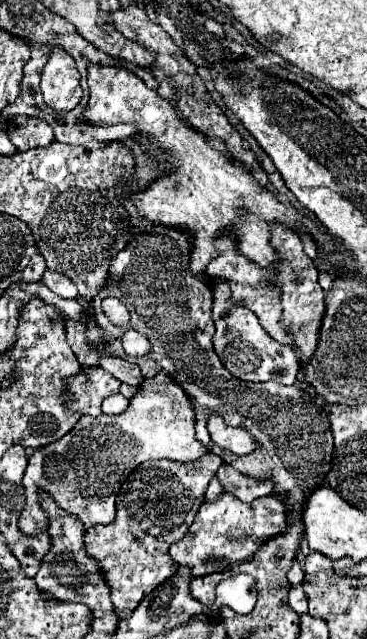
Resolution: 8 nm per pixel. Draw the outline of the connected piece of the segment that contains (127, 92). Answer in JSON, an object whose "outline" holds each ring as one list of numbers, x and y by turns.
{"outline":[[90,65,88,67,88,85,90,85,90,101,84,111,84,119,94,125,114,125,114,123,134,123,138,125,140,137,152,137,150,151,154,145,158,149,168,149,176,163,176,171,154,181,146,191,134,195,134,205,140,215,148,221,160,225,182,227,194,233,194,251,190,269,192,273,206,271,208,261,218,255,212,245,212,239,222,229,234,229,238,237,238,249,248,259,258,265,272,265,278,261,274,249,270,247,270,229,268,223,280,221,290,229,302,229,312,235,316,241,324,243,328,251,334,251,334,243,328,233,320,233,318,227,304,215,300,215,292,207,284,207,276,195,264,189,250,171,240,165,234,165,228,157,224,157,218,149,210,147,206,139,196,133,180,113,170,105,168,99,160,97,156,91,148,89,142,79,138,79,132,71,124,67,104,67]]}

